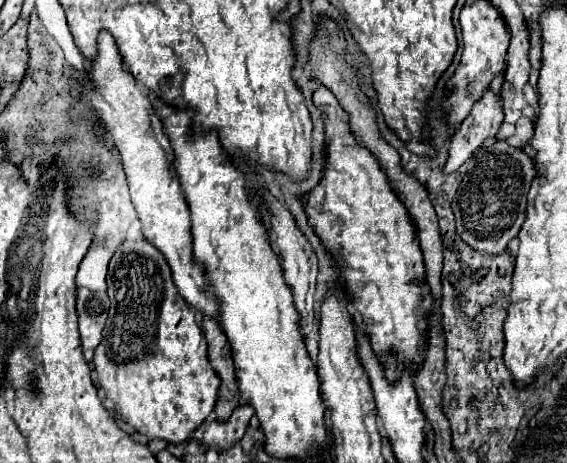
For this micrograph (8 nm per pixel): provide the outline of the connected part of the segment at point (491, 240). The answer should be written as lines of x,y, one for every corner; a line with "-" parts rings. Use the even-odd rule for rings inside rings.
487,140
483,148
467,160
461,186
451,202
459,238
469,248
487,256
505,252
525,222
527,194
535,176
535,162
525,150
511,146
507,140

